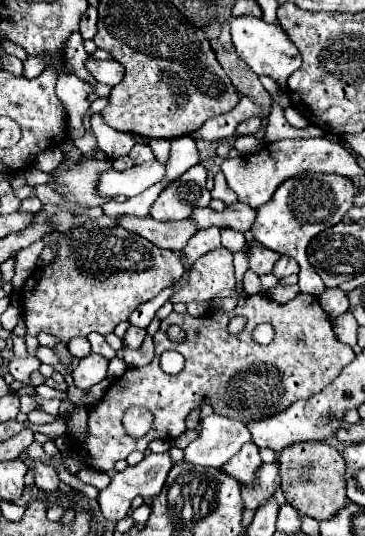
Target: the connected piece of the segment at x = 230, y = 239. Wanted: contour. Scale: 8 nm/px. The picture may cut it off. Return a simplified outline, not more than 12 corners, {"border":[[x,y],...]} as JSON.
{"border":[[222,230],[222,246],[230,252],[246,244],[244,232]]}

